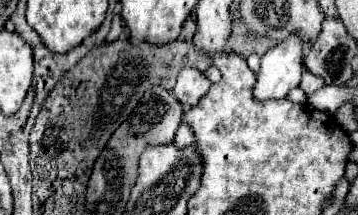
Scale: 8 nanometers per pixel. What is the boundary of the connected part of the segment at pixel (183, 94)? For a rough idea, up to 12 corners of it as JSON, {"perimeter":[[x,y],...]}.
{"perimeter":[[182,67],[172,93],[196,105],[212,83],[202,71]]}

